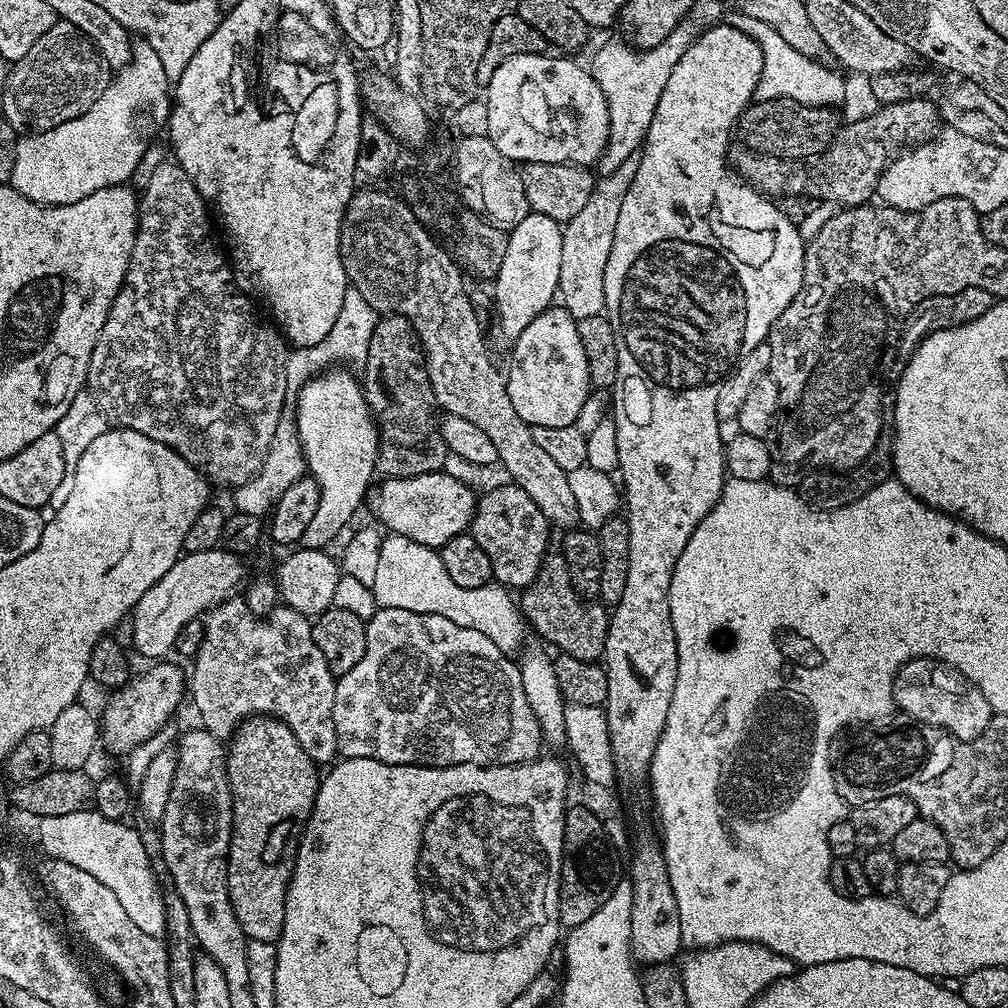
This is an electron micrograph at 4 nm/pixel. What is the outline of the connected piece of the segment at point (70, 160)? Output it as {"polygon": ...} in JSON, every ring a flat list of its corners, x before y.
{"polygon":[[146,42,133,43,132,59,115,73,114,79,106,86,98,102,94,102,94,106,86,110,86,114,70,118,70,122,62,122,45,132,24,134,17,139,10,181,12,187,18,190,18,194,39,204,73,204,94,194,94,190,102,190,115,184,127,185,146,147,146,140,140,137,140,132,136,129,136,115,143,108,160,108,163,104,165,107,169,100,170,81,166,78,162,62,158,62,158,54]]}

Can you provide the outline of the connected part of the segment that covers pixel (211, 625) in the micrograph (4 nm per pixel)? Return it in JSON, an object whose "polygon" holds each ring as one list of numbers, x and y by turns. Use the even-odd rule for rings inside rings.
{"polygon":[[244,598,236,599,222,601,215,608,208,609,203,617,204,638,191,661,192,674,190,670,190,696,192,692,192,704,200,715,199,723,204,731,224,742,249,716,274,716,290,726,302,750,306,750,317,765,331,765,338,756,332,721,337,677,332,675,330,666,326,666,322,650,318,650,314,642,313,621,287,606,277,606,266,618,261,618,248,609]]}

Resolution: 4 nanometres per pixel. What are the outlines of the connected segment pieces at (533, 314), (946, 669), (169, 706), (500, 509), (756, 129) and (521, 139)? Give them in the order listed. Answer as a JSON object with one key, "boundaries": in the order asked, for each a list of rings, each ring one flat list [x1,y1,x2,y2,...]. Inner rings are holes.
{"boundaries":[[[528,211,526,218,518,222,507,233,508,245,506,258,494,278,496,284,496,312,500,315,500,336,507,342,515,342,557,299,560,283,558,270,562,267,562,234,561,221,548,218,546,214]],[[918,658,902,665,894,678,892,697,899,711,902,710,906,715,913,716,913,718,908,718,911,718,913,721,921,720,922,723,936,728,932,730,939,730,941,733,953,736,959,740,973,740,981,736,987,730,988,724,994,715,990,702,986,702,986,698,982,698,980,691,958,669,951,668,949,664,943,664,940,660]],[[162,660,148,666,148,670,140,676,136,675,129,679,128,683,117,689,111,696,110,702,100,712,101,721,101,743,114,754,126,756,136,747,141,747,150,739,175,712,178,704,182,700,182,694,186,692,186,674,180,670,179,666,170,663,170,660]],[[504,482,501,488,492,488,477,499,470,533,490,558,493,581,509,590,523,590,538,578,538,570,549,555,548,528,550,521,538,510,534,498,516,484]],[[770,98,769,100,756,100,745,108,738,121,738,140,750,150,758,154,766,154,774,158,782,158,793,162,804,162,807,156,819,158,828,151,834,142,837,132,842,127,842,120,835,116,832,108,815,108,802,102,794,102,794,98]],[[518,54,518,58,506,58,498,70,494,70,494,78,486,86,486,94,483,100,486,104,487,121,489,122,488,139,494,142,494,146,507,160,523,162,524,164,579,164,581,166,595,165,608,144,610,134,610,110,606,106,606,98,598,86,598,82,592,77,591,71,580,64,575,64,572,58,564,54]]]}

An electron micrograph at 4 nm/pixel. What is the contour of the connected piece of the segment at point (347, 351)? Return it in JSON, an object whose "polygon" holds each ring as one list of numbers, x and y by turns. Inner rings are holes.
{"polygon":[[349,287,347,294,342,298,342,310,334,322,334,330,322,338,314,346,305,348,293,347,288,354,286,362,286,378,288,387,292,390,299,390,312,379,313,376,325,371,329,366,336,366,339,360,345,360,348,364,363,365,368,356,368,347,370,346,370,334,374,334,374,326,378,319,378,313,358,290]]}

